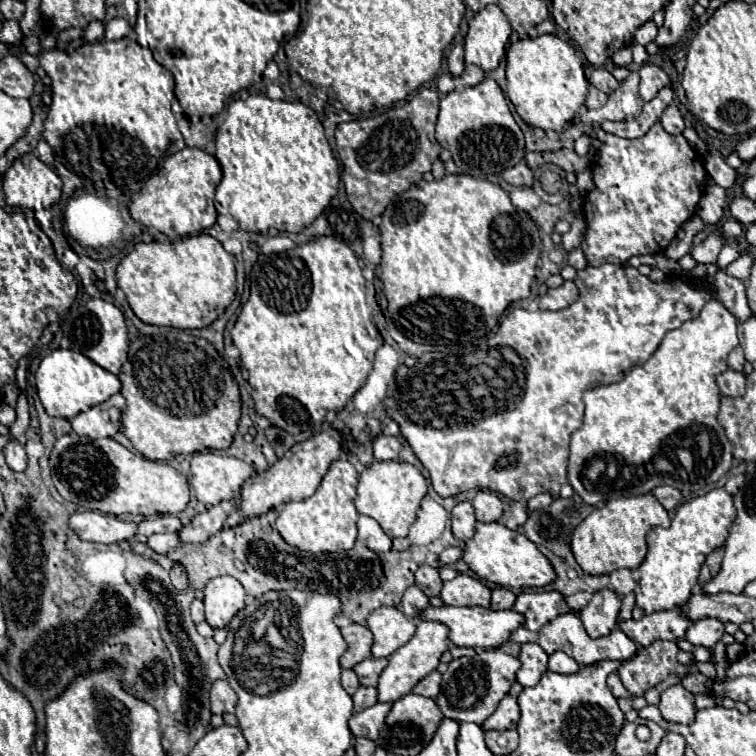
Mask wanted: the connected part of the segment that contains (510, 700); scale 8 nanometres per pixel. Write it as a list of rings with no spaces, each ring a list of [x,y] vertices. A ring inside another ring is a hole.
[[[506,695],[500,705],[496,707],[496,711],[484,721],[482,729],[484,731],[490,731],[490,729],[496,729],[496,731],[504,731],[504,729],[514,729],[516,723],[520,719],[520,709],[518,709],[518,703],[514,697]]]

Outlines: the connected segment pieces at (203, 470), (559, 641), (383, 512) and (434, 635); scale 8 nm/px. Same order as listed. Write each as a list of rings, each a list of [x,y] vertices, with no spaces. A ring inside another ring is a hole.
[[[204,451],[192,457],[188,483],[200,503],[218,505],[220,501],[236,499],[242,483],[252,473],[254,469],[236,457],[222,457]]]
[[[564,613],[556,619],[552,619],[538,633],[532,633],[532,631],[520,627],[520,629],[516,629],[516,633],[512,633],[512,641],[520,643],[520,645],[538,643],[548,655],[552,655],[554,651],[564,651],[570,657],[574,657],[578,661],[578,665],[592,665],[592,663],[598,663],[598,661],[628,661],[638,651],[638,645],[630,637],[626,637],[626,633],[620,631],[618,627],[608,637],[600,637],[600,639],[588,637],[580,617],[574,615],[574,613]]]
[[[402,461],[372,463],[360,475],[356,509],[360,515],[376,519],[388,537],[406,537],[410,525],[416,521],[416,513],[426,491],[426,479],[414,465]]]
[[[418,621],[418,629],[414,633],[414,637],[402,645],[398,651],[394,651],[388,659],[388,665],[384,669],[384,673],[380,675],[380,681],[376,685],[378,689],[378,701],[384,703],[394,703],[400,697],[408,695],[412,691],[412,687],[424,679],[428,673],[432,673],[438,667],[440,655],[444,651],[448,651],[448,629],[442,623],[432,623],[432,621]]]

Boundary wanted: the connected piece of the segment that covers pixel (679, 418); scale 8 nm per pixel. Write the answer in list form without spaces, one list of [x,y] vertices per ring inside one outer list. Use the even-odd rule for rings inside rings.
[[[712,297],[698,317],[670,331],[644,365],[634,367],[620,383],[600,385],[584,393],[584,425],[570,437],[568,483],[588,505],[596,507],[608,497],[646,495],[660,483],[680,491],[700,491],[728,473],[732,465],[732,443],[716,419],[720,391],[714,377],[728,369],[728,353],[738,345],[736,325],[736,317]],[[704,433],[708,439],[708,455],[702,455]]]

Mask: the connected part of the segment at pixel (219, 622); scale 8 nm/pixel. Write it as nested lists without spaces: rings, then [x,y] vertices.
[[[214,577],[204,587],[204,613],[210,627],[226,627],[230,619],[244,609],[244,587],[234,577]]]

